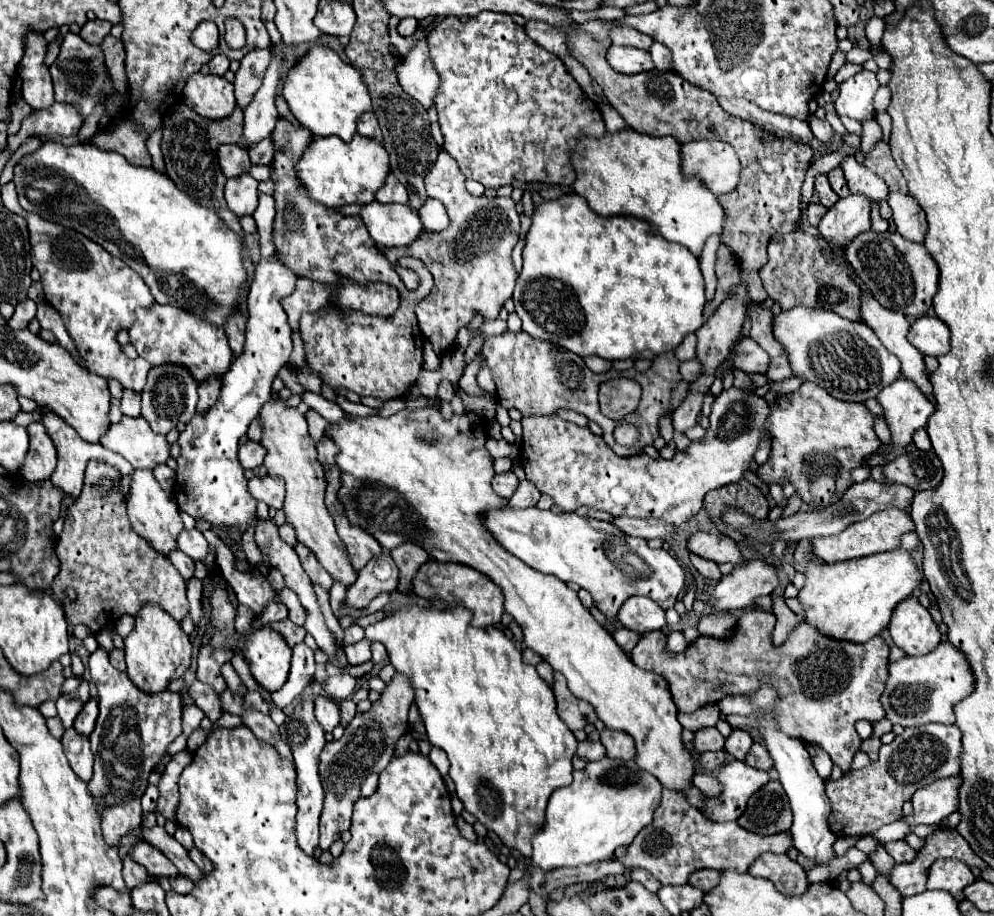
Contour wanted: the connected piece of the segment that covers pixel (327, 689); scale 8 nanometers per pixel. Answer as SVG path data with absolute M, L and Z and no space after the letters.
M339 673L335 677L329 677L323 683L323 695L329 697L329 699L333 699L333 701L351 697L353 689L355 689L355 679L349 673Z

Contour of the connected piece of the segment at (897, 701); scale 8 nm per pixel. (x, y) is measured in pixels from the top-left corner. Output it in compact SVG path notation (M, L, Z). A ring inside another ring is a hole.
M943 641L935 651L921 657L903 657L889 665L889 677L881 695L881 705L893 725L917 727L927 723L953 723L953 705L973 689L971 669L959 649Z

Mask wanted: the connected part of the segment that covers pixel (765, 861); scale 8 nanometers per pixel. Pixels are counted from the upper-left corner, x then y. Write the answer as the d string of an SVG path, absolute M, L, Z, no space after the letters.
M761 853L749 867L749 873L773 881L777 891L785 895L799 895L809 887L803 867L787 855Z

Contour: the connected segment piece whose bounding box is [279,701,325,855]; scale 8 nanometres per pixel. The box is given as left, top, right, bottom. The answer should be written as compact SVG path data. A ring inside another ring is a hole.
M309 701L309 709L293 709L291 715L287 715L287 721L279 727L279 733L283 741L291 747L295 767L297 767L297 841L299 847L313 855L317 843L319 843L319 815L323 809L323 787L319 781L319 753L325 747L325 733L319 727L315 715L313 715L313 703Z

